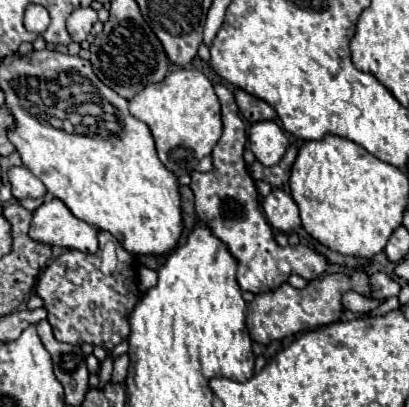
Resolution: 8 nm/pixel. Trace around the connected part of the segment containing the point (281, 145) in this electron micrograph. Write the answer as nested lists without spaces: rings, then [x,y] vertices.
[[[274,121],[254,123],[248,133],[248,141],[256,159],[266,167],[276,165],[288,147],[286,133]]]

